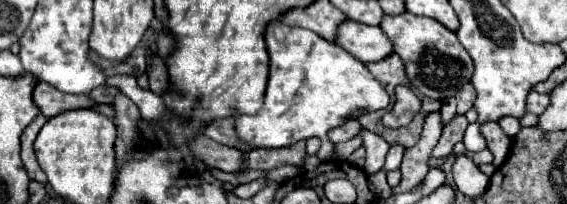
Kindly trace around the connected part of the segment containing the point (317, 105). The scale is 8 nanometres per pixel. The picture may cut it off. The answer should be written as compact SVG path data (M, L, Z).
M273 20L267 24L265 44L267 44L267 52L269 52L269 82L267 82L263 108L255 116L243 116L239 112L235 112L235 116L231 116L235 120L235 134L245 146L251 144L253 148L283 148L283 146L291 146L299 140L319 136L323 142L323 160L327 160L329 152L333 150L333 146L327 138L327 132L331 128L341 126L349 116L357 116L363 110L379 110L389 104L389 94L371 76L371 72L365 68L363 62L353 58L349 52L345 52L337 44L323 40L315 32L309 32L305 28L287 26L279 20Z

